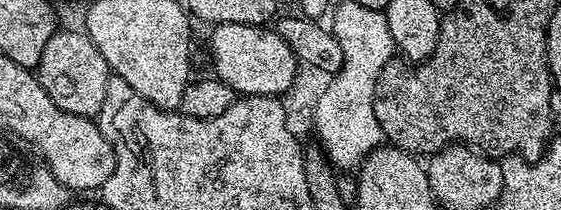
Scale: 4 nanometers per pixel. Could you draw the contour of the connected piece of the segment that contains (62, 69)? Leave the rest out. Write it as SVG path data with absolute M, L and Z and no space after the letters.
M58 29L54 37L50 37L42 52L42 61L34 69L34 74L40 80L42 89L50 93L50 101L54 101L58 109L75 115L99 116L102 101L106 101L106 85L110 72L102 53L98 53L84 31L68 32Z

